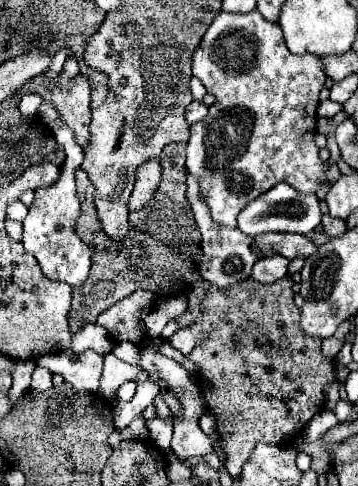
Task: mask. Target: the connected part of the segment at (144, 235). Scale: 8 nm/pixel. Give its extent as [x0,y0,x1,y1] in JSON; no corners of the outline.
[70,142,200,332]

